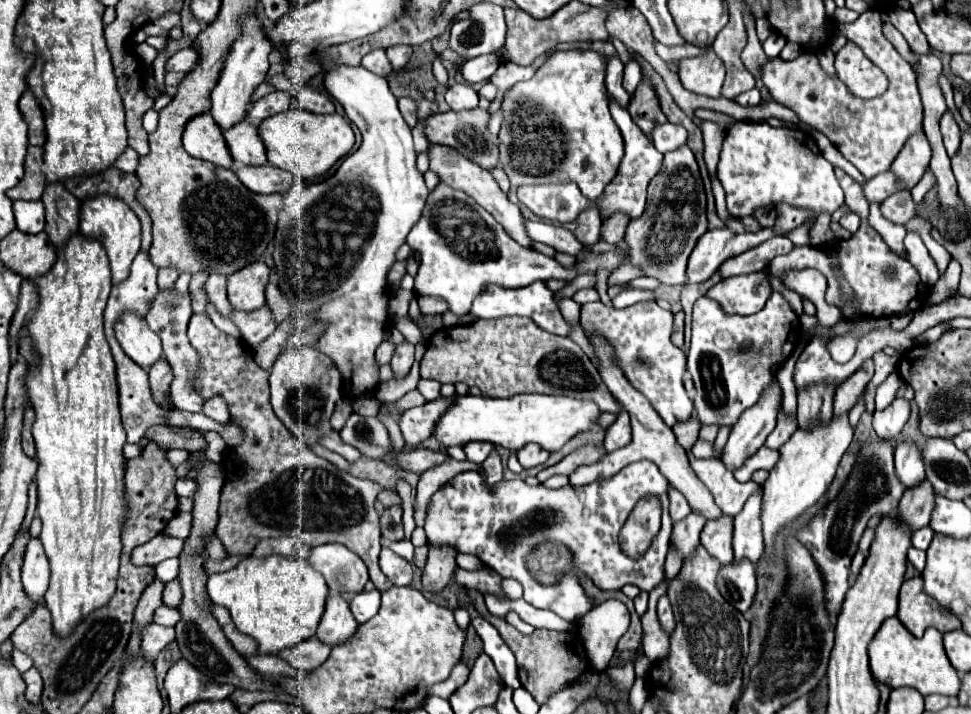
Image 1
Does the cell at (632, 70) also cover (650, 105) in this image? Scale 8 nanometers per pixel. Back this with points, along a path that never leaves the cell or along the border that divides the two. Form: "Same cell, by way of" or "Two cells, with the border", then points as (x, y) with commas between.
Two cells, with the border (632, 95), (634, 95), (636, 88), (640, 85), (640, 82), (643, 78), (643, 74)

